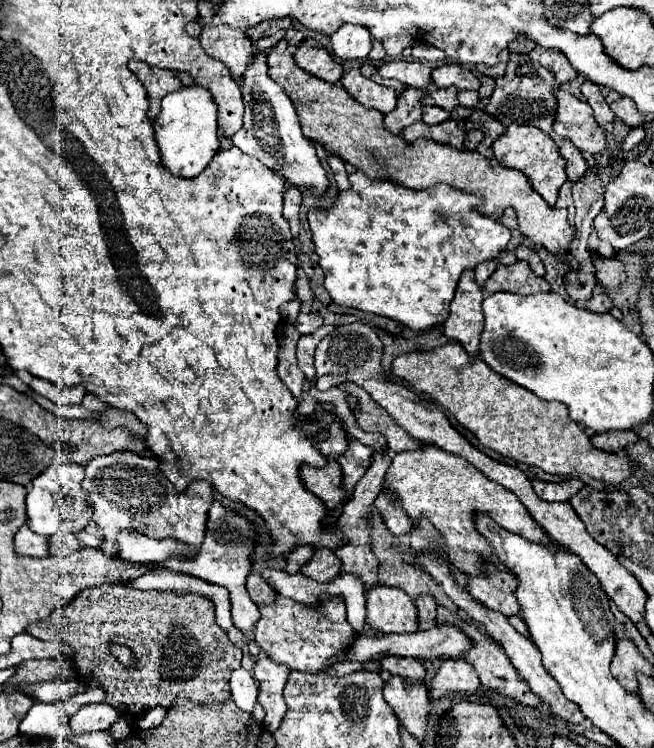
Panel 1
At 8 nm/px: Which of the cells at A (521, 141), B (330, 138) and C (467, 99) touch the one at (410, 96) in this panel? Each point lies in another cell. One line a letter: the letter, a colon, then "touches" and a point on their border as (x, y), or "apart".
A: apart
B: touches (387, 129)
C: apart

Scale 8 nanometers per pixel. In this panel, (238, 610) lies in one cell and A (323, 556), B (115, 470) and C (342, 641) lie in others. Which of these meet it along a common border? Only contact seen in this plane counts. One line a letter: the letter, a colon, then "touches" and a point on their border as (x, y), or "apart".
A: apart
B: touches (206, 528)
C: touches (258, 620)

